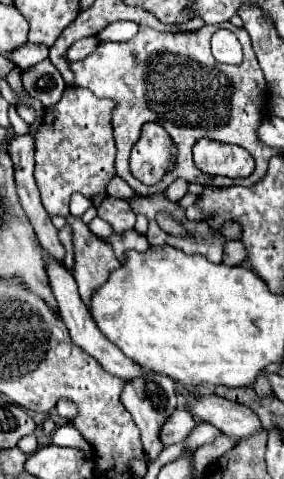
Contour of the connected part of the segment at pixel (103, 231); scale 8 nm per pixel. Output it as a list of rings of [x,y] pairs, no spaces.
[[[95,217],[89,225],[91,225],[91,229],[93,229],[93,233],[95,233],[97,237],[109,237],[111,233],[115,233],[113,227],[111,227],[107,221],[103,221],[101,217]]]

